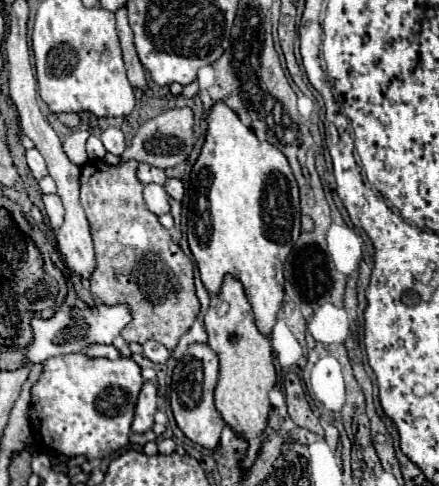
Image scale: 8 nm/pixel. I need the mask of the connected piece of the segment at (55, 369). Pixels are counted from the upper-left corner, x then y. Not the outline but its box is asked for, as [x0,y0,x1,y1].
[28,353,142,459]

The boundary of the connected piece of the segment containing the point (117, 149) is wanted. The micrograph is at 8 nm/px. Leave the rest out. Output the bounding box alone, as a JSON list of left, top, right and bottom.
[100,127,126,155]

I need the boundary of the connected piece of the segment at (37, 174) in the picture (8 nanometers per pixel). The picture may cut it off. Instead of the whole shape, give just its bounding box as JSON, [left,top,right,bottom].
[26,149,48,181]

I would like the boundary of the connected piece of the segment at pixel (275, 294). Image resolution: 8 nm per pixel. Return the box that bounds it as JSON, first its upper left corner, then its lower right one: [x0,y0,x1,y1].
[188,103,300,337]

